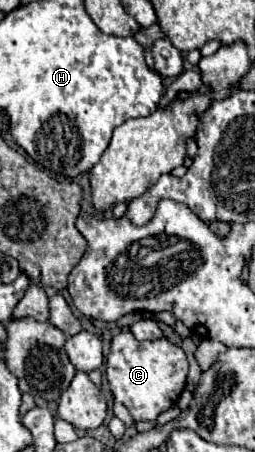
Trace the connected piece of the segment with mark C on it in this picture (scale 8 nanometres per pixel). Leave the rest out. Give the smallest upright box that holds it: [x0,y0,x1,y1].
[107,331,187,421]

